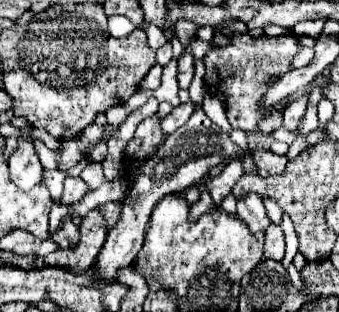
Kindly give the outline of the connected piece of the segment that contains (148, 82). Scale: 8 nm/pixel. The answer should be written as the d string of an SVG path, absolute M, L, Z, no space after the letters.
M156 64L156 66L152 68L152 72L142 80L142 86L140 86L140 88L152 88L152 90L158 88L158 86L160 86L160 74L162 74L162 66Z

